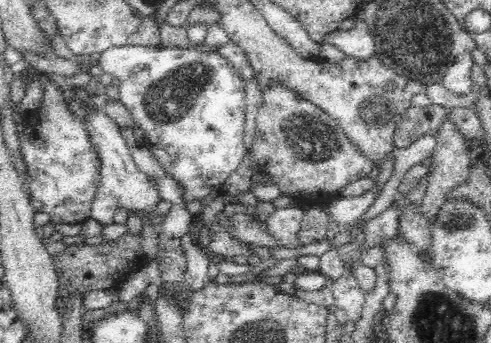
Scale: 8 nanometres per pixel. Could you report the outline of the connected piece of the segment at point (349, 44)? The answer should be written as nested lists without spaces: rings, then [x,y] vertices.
[[[356,18],[356,27],[351,31],[337,30],[324,43],[340,47],[342,51],[352,57],[368,59],[376,54],[377,36],[371,26],[362,19]]]

